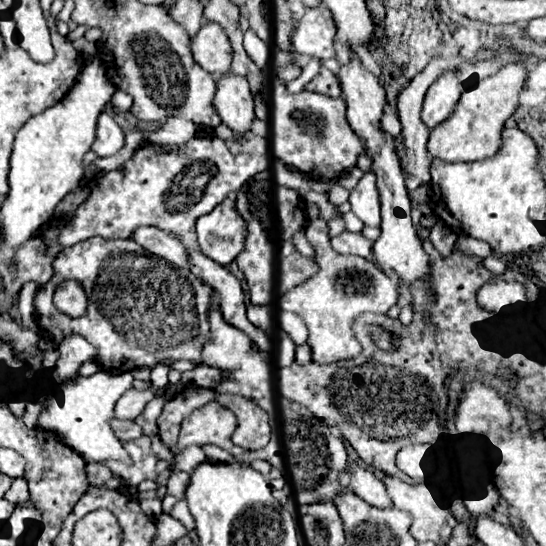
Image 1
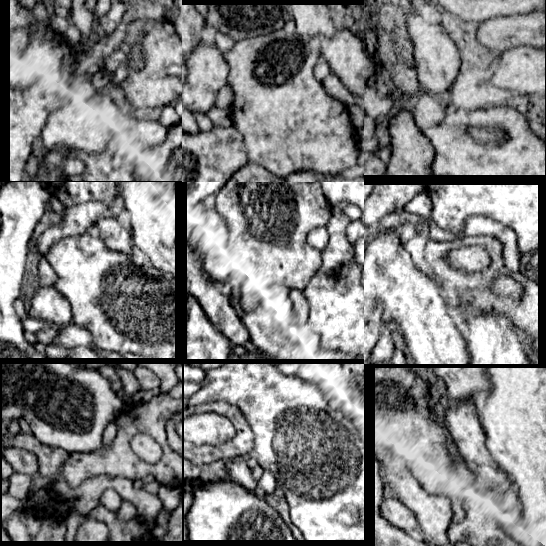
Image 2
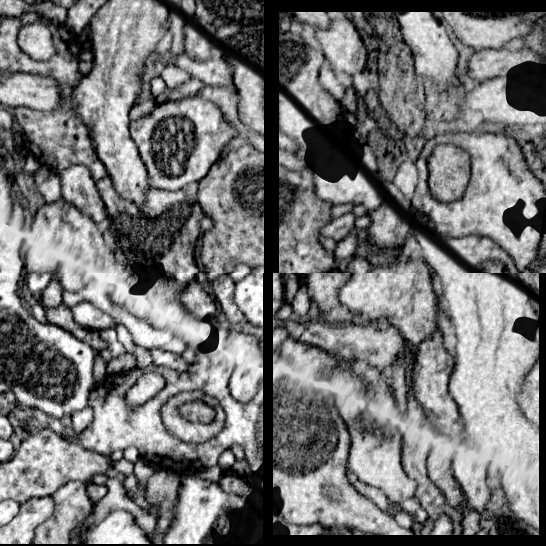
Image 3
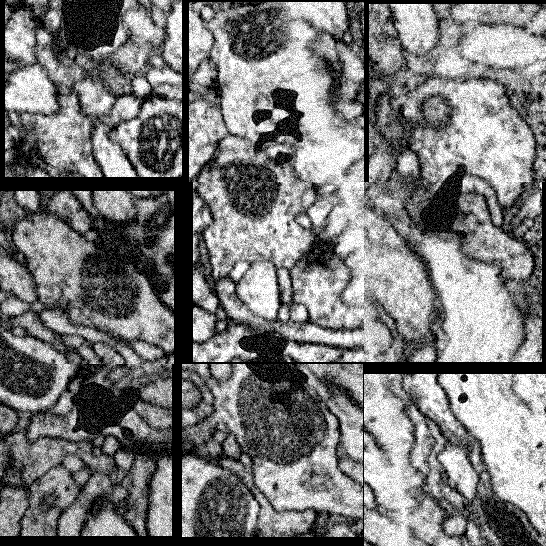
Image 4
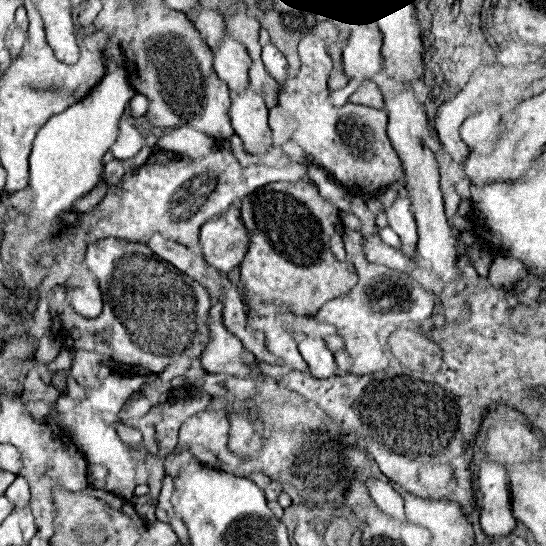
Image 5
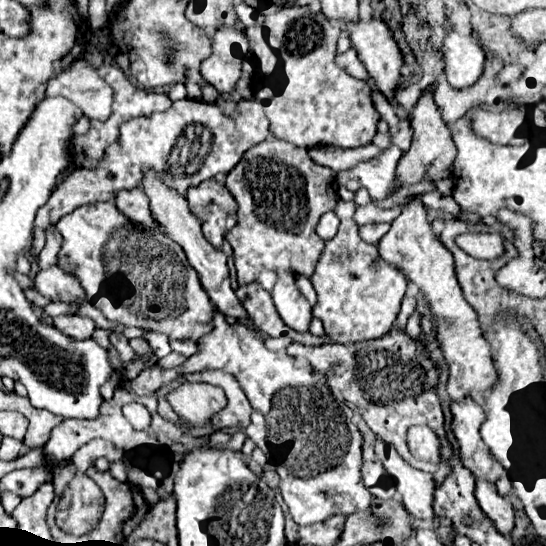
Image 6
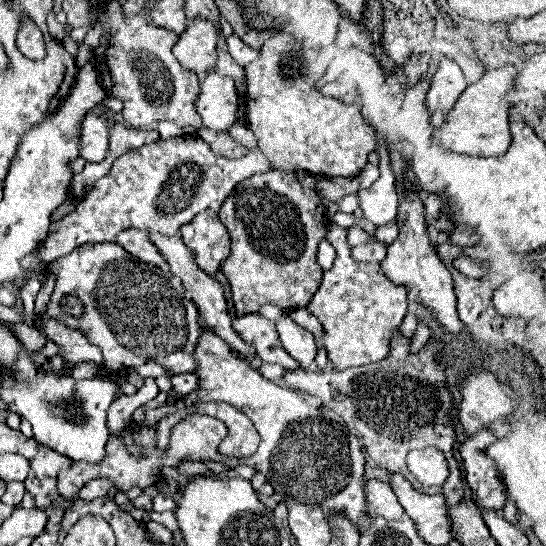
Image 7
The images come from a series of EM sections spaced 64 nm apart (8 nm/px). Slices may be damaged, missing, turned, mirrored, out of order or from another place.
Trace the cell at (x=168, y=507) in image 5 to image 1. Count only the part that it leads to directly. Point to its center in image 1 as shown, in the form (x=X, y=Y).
(x=179, y=481)

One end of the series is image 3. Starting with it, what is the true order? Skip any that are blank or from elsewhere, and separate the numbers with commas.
3, 4, 2, 6, 7, 1, 5

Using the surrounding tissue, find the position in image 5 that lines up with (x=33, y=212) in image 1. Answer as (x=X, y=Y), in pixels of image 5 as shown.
(x=50, y=210)

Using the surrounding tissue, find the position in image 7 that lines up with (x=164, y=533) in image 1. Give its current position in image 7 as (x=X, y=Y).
(x=151, y=540)

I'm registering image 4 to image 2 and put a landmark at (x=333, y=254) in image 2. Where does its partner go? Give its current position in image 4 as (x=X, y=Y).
(x=317, y=233)

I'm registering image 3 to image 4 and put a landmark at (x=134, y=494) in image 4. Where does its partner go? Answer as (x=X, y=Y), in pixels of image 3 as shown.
(x=151, y=508)

